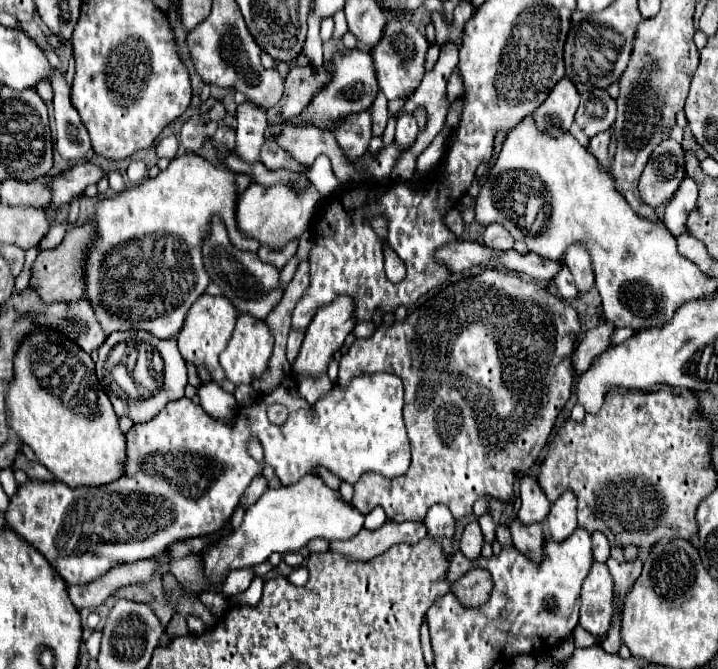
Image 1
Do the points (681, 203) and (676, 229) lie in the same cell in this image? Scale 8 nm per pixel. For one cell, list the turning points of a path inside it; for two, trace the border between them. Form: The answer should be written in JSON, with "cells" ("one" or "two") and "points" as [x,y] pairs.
{"cells":"one","points":[[675,216]]}

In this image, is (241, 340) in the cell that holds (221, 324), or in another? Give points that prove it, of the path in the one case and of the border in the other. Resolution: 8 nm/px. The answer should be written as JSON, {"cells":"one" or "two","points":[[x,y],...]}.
{"cells":"two","points":[[235,387],[231,385],[230,381],[227,381],[226,373],[223,373],[219,357],[232,337],[239,313]]}

